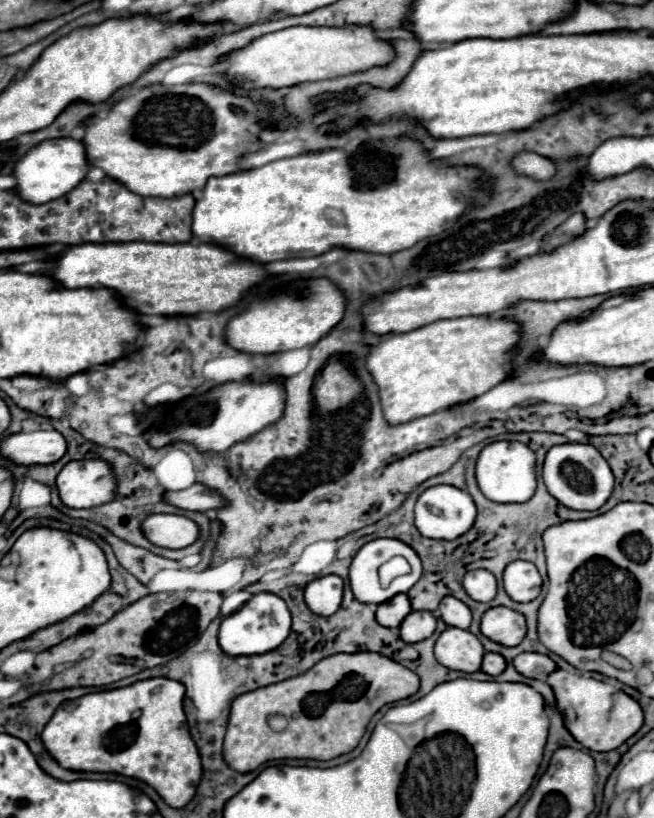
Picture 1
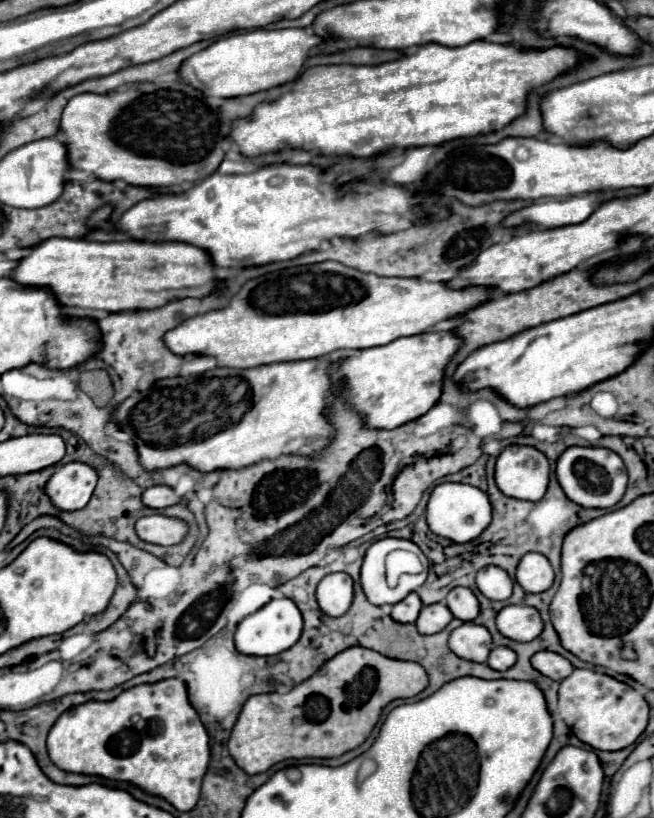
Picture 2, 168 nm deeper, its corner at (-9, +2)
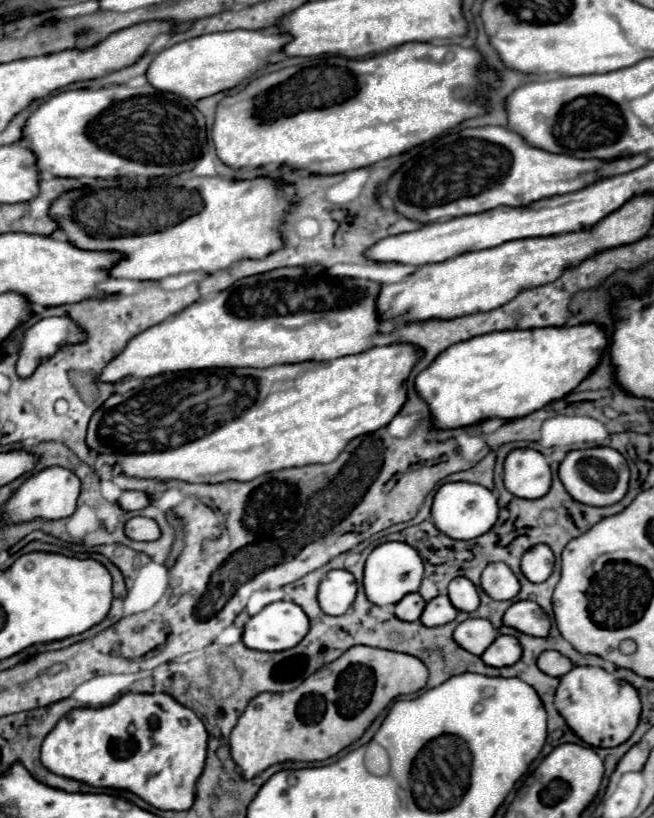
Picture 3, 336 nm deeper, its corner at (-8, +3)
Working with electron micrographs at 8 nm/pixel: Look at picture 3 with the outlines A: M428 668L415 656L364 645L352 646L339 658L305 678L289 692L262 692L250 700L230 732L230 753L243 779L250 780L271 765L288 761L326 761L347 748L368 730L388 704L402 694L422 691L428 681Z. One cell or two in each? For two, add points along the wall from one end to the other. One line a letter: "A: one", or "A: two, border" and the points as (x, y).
A: one

